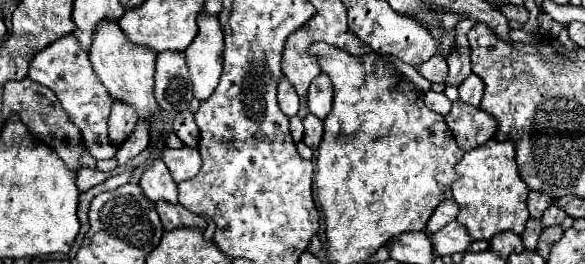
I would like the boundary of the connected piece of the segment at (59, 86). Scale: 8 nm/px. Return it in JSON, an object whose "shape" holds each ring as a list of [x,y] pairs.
{"shape":[[[73,34],[59,38],[57,42],[53,42],[51,46],[47,46],[35,56],[29,66],[29,78],[55,92],[61,106],[69,112],[69,118],[79,126],[83,140],[89,148],[89,154],[95,160],[109,160],[115,156],[117,148],[109,142],[109,136],[107,136],[107,118],[109,118],[113,100],[109,98],[105,86],[93,74],[89,54],[81,50]]]}

